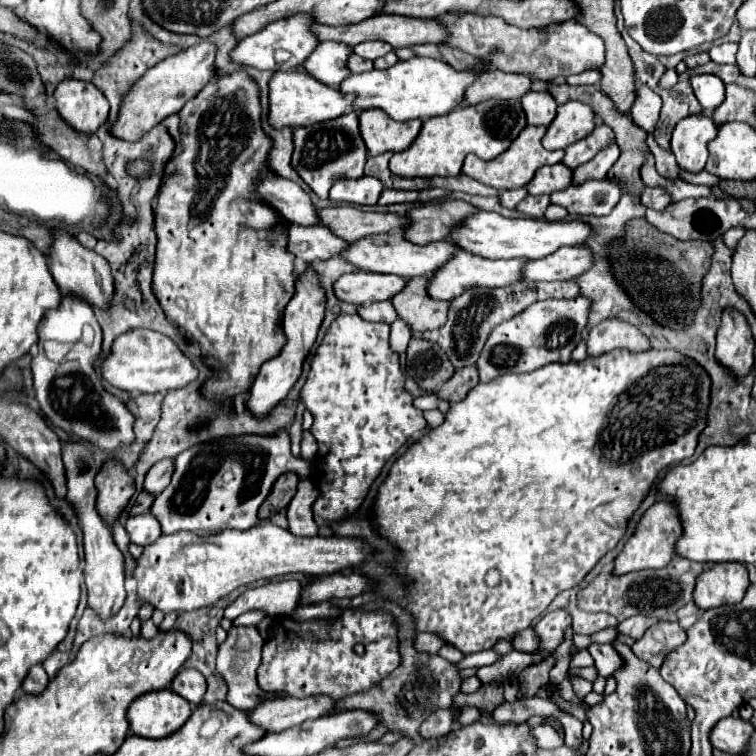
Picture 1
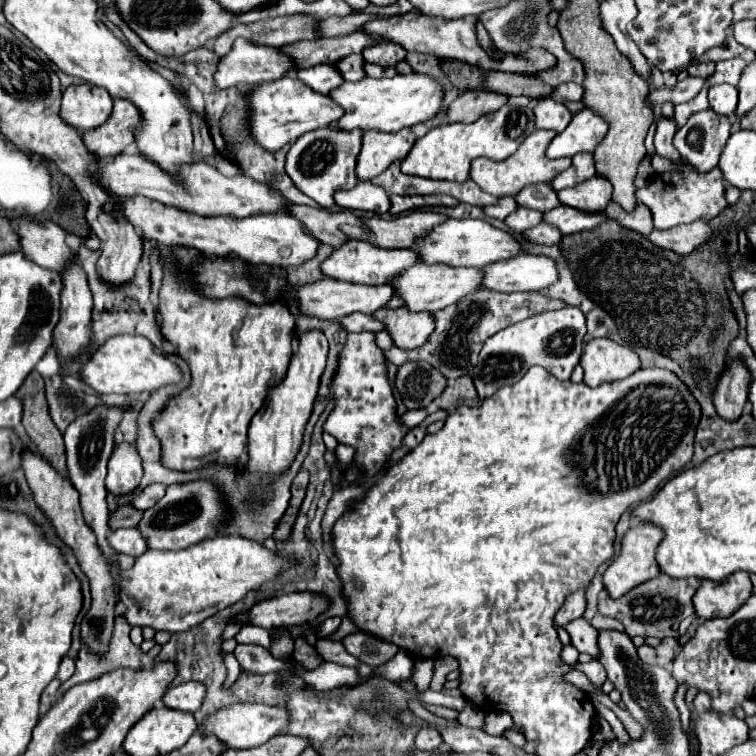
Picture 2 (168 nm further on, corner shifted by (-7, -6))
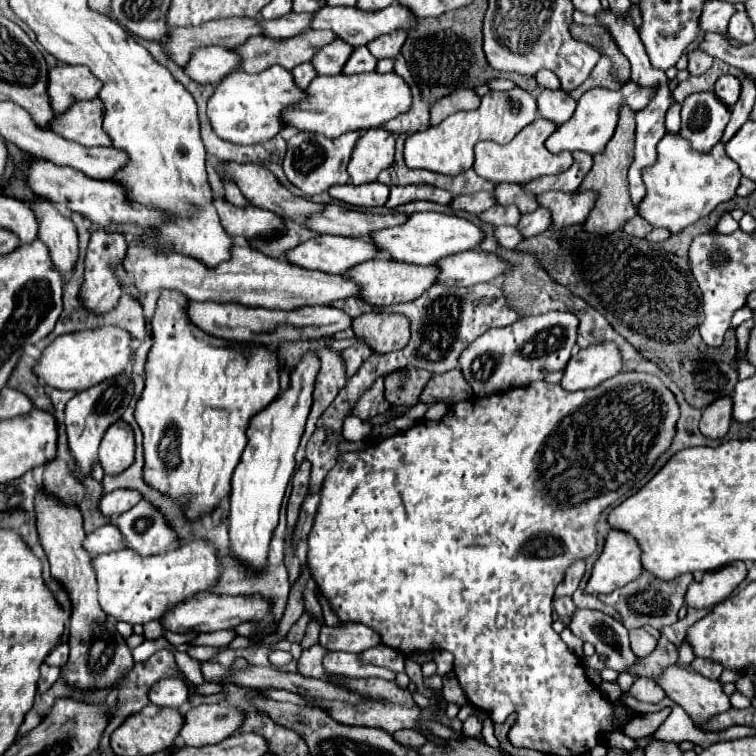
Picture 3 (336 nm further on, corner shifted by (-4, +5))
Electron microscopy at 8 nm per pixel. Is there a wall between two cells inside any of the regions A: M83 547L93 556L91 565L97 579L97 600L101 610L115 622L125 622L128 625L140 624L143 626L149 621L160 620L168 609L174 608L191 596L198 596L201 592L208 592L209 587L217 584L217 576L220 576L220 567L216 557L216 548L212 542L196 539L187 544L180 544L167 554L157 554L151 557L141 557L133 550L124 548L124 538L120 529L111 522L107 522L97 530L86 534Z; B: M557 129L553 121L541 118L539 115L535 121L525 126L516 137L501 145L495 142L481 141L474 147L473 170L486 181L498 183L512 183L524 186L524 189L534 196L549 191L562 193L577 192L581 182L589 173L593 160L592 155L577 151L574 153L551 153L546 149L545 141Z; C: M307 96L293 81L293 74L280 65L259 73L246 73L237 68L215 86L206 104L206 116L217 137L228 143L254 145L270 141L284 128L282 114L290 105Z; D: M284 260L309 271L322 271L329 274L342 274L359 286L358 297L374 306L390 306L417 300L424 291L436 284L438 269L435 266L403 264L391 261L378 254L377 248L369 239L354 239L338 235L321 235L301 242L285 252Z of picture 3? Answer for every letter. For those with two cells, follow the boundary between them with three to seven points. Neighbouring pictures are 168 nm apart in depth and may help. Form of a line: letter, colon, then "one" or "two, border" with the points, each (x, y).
A: two, border (124, 548), (108, 552), (93, 556)
B: two, border (572, 154), (573, 160), (565, 170), (556, 174), (538, 176), (527, 181), (524, 185)
C: one
D: two, border (378, 255), (358, 262), (342, 274)

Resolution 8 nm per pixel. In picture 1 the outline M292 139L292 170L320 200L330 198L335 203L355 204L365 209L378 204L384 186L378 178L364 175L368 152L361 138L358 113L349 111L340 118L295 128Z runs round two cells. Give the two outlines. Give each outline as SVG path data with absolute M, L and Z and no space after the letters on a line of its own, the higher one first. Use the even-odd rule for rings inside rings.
M355 111L316 125L295 128L292 139L292 170L297 172L301 181L309 186L309 191L315 193L320 200L328 198L336 180L356 179L364 175L368 152L361 138L359 117Z
M362 175L356 179L336 180L330 188L330 200L355 204L362 208L367 208L378 204L381 192L384 186L378 178L373 176Z

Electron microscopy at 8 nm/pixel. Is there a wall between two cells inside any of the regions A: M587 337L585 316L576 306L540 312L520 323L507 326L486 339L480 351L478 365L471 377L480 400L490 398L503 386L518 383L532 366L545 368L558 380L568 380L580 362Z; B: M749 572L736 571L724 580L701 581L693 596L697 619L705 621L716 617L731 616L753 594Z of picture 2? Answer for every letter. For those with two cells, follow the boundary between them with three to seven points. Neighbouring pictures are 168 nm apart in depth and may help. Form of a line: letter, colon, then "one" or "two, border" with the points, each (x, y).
A: one
B: one

